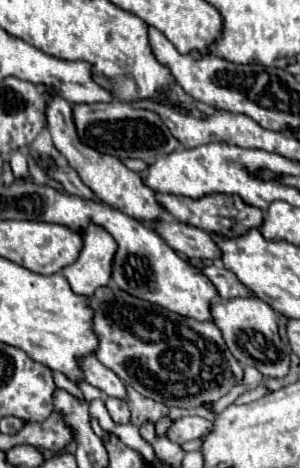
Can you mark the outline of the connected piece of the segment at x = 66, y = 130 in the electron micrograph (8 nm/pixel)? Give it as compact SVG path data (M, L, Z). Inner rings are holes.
M52 97L52 103L46 109L46 123L48 123L48 131L52 135L54 147L66 157L68 165L78 171L80 179L96 193L96 197L102 203L138 219L138 221L144 221L144 223L156 223L162 219L164 207L156 201L156 193L148 191L148 187L144 187L144 183L140 183L138 173L126 169L120 163L120 159L112 157L112 155L104 155L104 153L84 145L78 139L78 131L76 131L74 117L72 117L72 103L68 103L66 99L60 99L60 97Z

